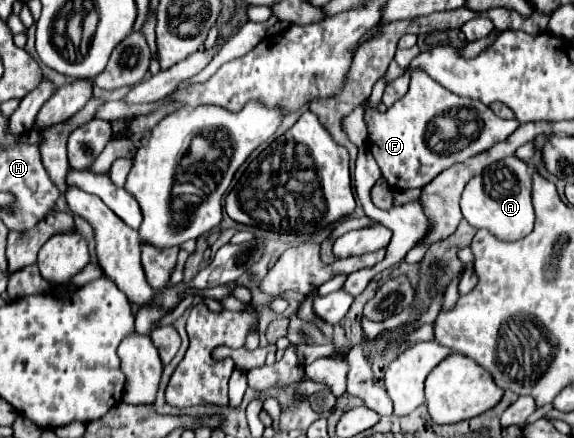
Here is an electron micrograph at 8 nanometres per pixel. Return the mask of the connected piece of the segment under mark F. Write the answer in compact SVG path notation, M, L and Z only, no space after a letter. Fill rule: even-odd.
M414 69L408 93L392 107L388 107L386 113L368 111L366 125L368 125L368 149L372 151L382 171L382 177L386 179L392 191L404 191L404 189L422 189L424 185L428 185L428 181L432 181L432 177L440 175L442 169L450 169L452 165L466 161L468 157L488 151L492 145L508 139L520 123L516 119L502 119L494 115L492 109L480 101L462 99L454 95L452 91L444 89L438 81L428 77L428 73L422 73L422 69ZM462 107L464 107L462 123L470 121L478 123L478 129L472 129L472 135L466 133L464 127L462 131L458 129ZM452 119L456 119L454 127L450 127ZM430 121L432 121L432 143L428 137Z

